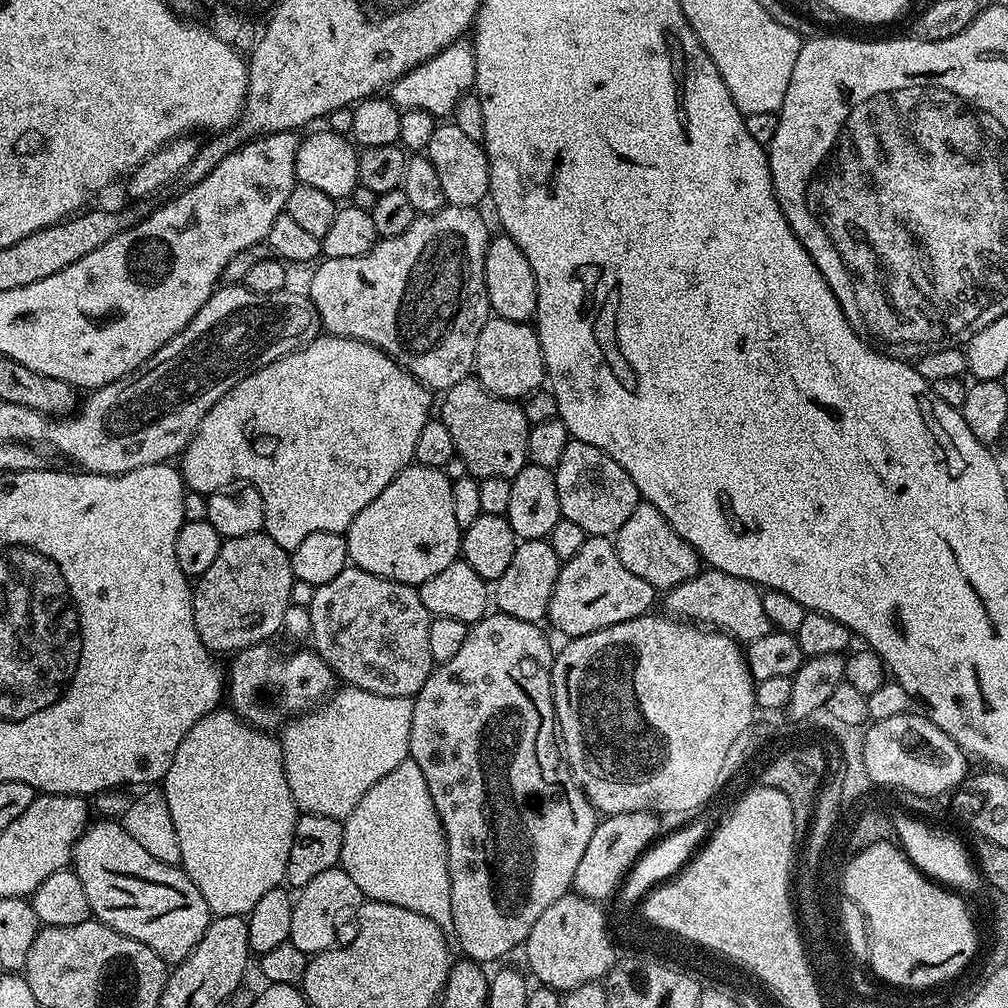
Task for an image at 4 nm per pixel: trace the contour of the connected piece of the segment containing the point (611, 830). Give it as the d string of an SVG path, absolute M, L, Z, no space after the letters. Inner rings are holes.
M623 812L613 816L604 816L597 823L594 834L590 834L590 846L574 870L572 888L575 895L585 896L588 900L605 902L612 895L617 895L632 865L644 855L646 849L657 839L660 824L651 812Z

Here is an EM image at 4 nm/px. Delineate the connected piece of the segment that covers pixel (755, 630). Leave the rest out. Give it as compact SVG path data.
M701 570L694 578L682 582L677 588L667 589L663 611L673 618L711 626L740 642L757 640L773 631L762 607L762 592L749 580L739 580L725 572Z

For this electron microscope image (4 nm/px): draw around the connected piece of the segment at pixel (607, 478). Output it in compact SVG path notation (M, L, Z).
M569 439L566 450L562 450L562 462L558 462L554 475L561 517L578 522L588 536L615 537L622 522L634 514L636 505L642 500L630 474L626 474L626 470L622 470L622 466L618 466L610 454L581 440Z

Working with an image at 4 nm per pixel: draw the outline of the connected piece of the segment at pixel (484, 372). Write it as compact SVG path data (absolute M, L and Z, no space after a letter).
M495 314L489 315L482 334L478 334L474 376L487 392L504 400L520 402L531 396L546 380L542 346L535 327L531 323L510 322Z

